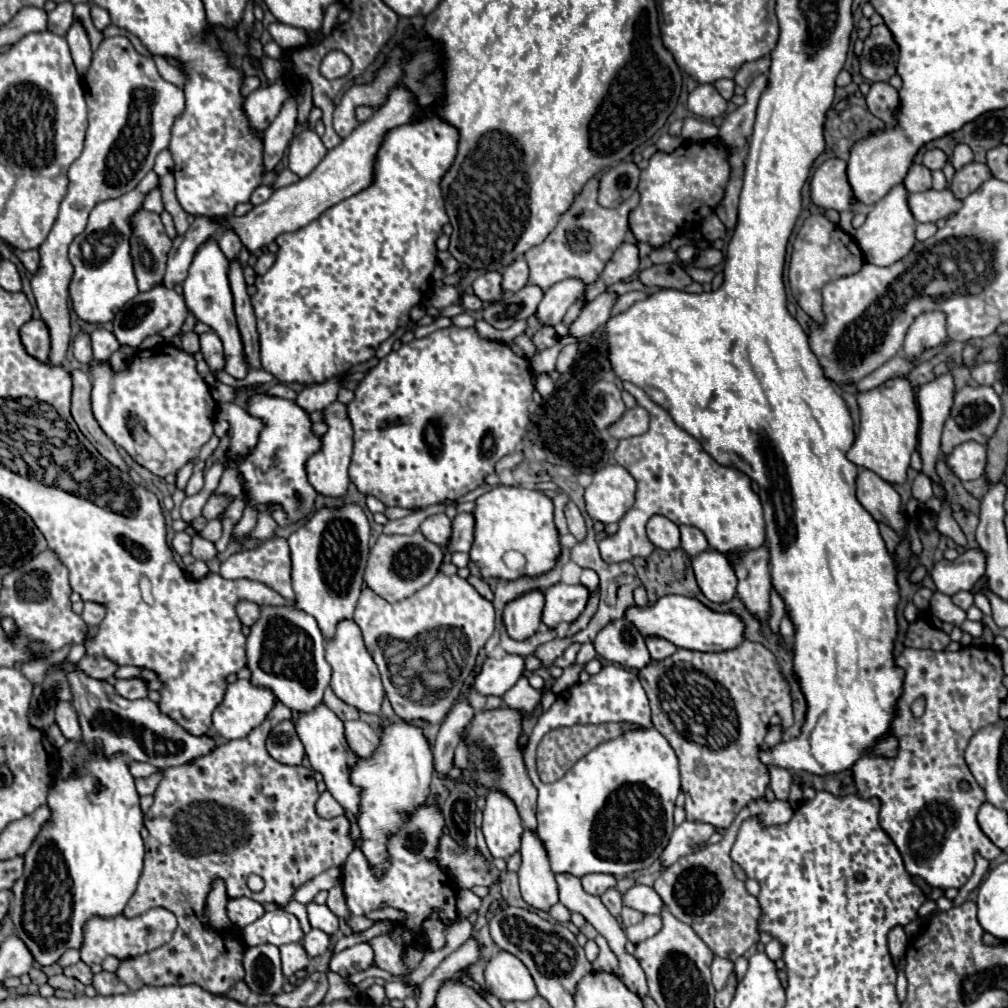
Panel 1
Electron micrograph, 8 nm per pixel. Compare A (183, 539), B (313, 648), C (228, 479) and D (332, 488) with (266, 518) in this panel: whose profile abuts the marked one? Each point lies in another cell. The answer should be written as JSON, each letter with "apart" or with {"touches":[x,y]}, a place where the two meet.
{"A":"apart","B":"apart","C":"apart","D":"apart"}

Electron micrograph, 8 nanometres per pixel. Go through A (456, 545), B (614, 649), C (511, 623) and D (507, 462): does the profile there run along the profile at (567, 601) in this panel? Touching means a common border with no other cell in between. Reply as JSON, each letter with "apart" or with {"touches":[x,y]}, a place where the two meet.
{"A":"apart","B":"apart","C":{"touches":[543,607]},"D":"apart"}

